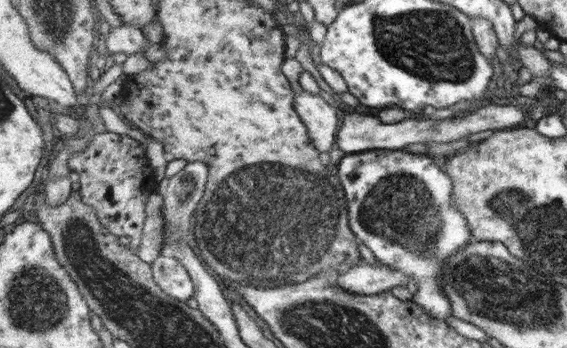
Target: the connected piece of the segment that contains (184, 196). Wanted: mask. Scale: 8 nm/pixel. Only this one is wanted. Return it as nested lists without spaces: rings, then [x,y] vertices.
[[[188,162],[185,169],[170,178],[167,191],[164,193],[164,219],[165,219],[165,240],[168,243],[171,239],[183,240],[189,235],[189,221],[195,217],[200,202],[203,200],[206,187],[208,186],[210,167],[205,162]]]

